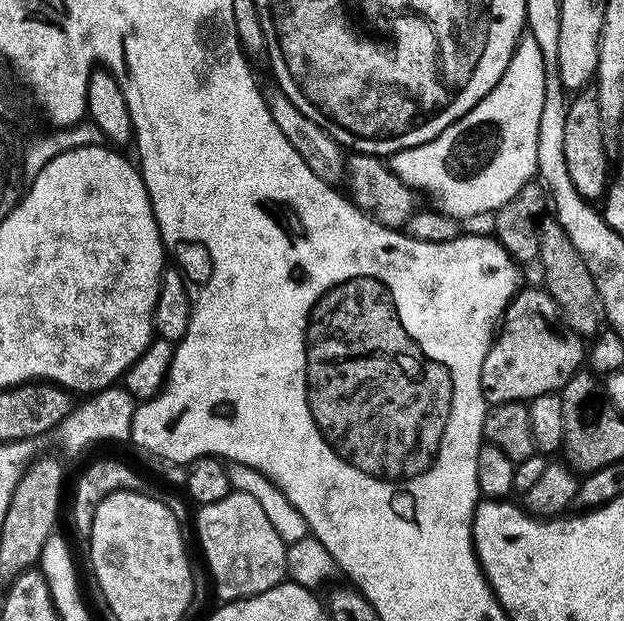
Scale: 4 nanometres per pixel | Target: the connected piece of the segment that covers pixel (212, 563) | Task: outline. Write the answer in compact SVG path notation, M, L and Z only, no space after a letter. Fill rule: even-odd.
M233 492L218 500L218 504L199 507L194 514L195 530L208 561L208 570L216 581L216 594L221 603L250 598L285 581L288 546L282 536L278 536L274 524L270 524L254 496Z

